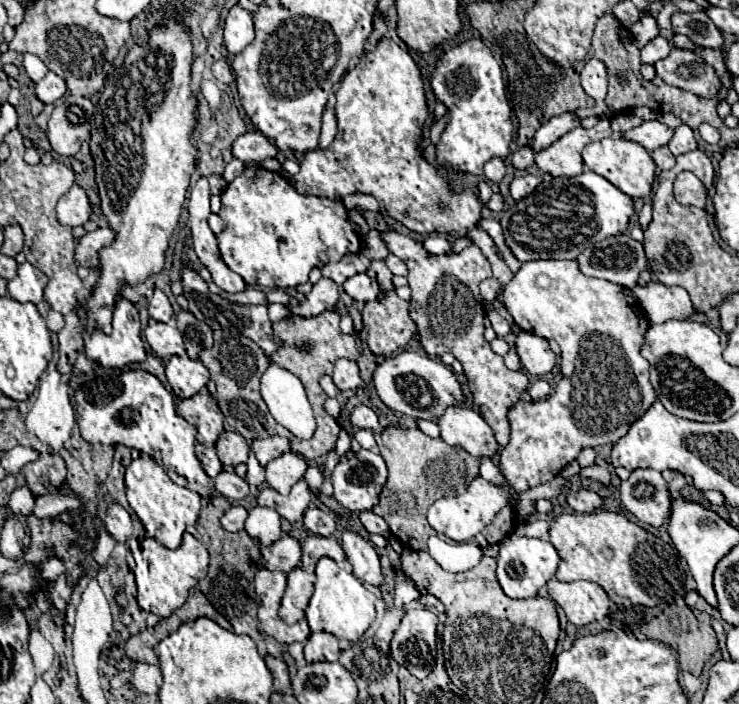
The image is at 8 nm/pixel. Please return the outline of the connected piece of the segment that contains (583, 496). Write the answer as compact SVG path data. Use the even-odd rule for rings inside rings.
M580 490L576 494L568 494L566 500L574 512L594 512L604 504L604 500L592 490Z

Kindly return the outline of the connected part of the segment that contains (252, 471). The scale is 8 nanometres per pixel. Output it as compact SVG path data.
M254 454L248 458L246 466L248 466L248 470L246 470L244 480L246 480L250 486L260 486L260 484L264 484L264 480L266 480L266 478L264 478L264 468L258 464L258 460L256 460Z

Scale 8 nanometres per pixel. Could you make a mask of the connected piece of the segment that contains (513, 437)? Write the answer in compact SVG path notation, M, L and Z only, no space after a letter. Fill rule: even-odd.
M532 260L522 264L514 280L506 286L504 306L522 330L542 336L546 340L556 340L560 344L562 380L556 384L550 400L520 400L508 410L510 442L508 446L498 450L498 468L506 480L504 486L492 484L482 476L476 476L468 484L466 492L458 494L452 500L440 498L430 506L428 524L438 534L444 534L454 542L468 542L472 536L484 530L504 506L510 506L514 510L520 524L522 520L518 516L518 492L552 480L568 462L572 462L580 454L582 448L616 444L656 400L656 392L648 380L648 362L640 354L640 346L648 330L648 320L642 312L642 306L628 288L622 288L608 280L584 276L578 270L576 260Z

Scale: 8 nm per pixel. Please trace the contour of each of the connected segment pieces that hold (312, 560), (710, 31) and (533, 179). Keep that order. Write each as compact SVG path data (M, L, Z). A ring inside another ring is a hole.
M308 536L304 546L302 546L302 568L310 574L314 574L314 568L316 568L316 562L320 558L332 558L334 562L342 564L346 562L346 554L342 550L342 546L334 540L334 538L324 538L324 536Z
M676 12L676 14L672 14L672 30L674 30L674 34L688 36L698 46L706 46L706 48L722 46L722 34L716 28L716 24L708 18L706 12L696 12L696 14Z
M520 174L512 180L510 184L510 192L512 192L512 198L518 202L522 200L524 196L528 196L530 192L534 192L534 188L542 182L542 178L538 176L532 176L532 174Z

